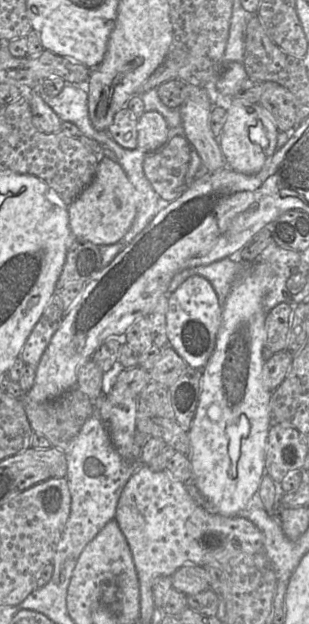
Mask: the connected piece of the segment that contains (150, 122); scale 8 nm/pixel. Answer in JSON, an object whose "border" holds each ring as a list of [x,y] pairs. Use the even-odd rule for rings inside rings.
{"border":[[[145,111],[137,119],[137,148],[154,152],[163,147],[171,136],[171,129],[165,118],[157,111]]]}

